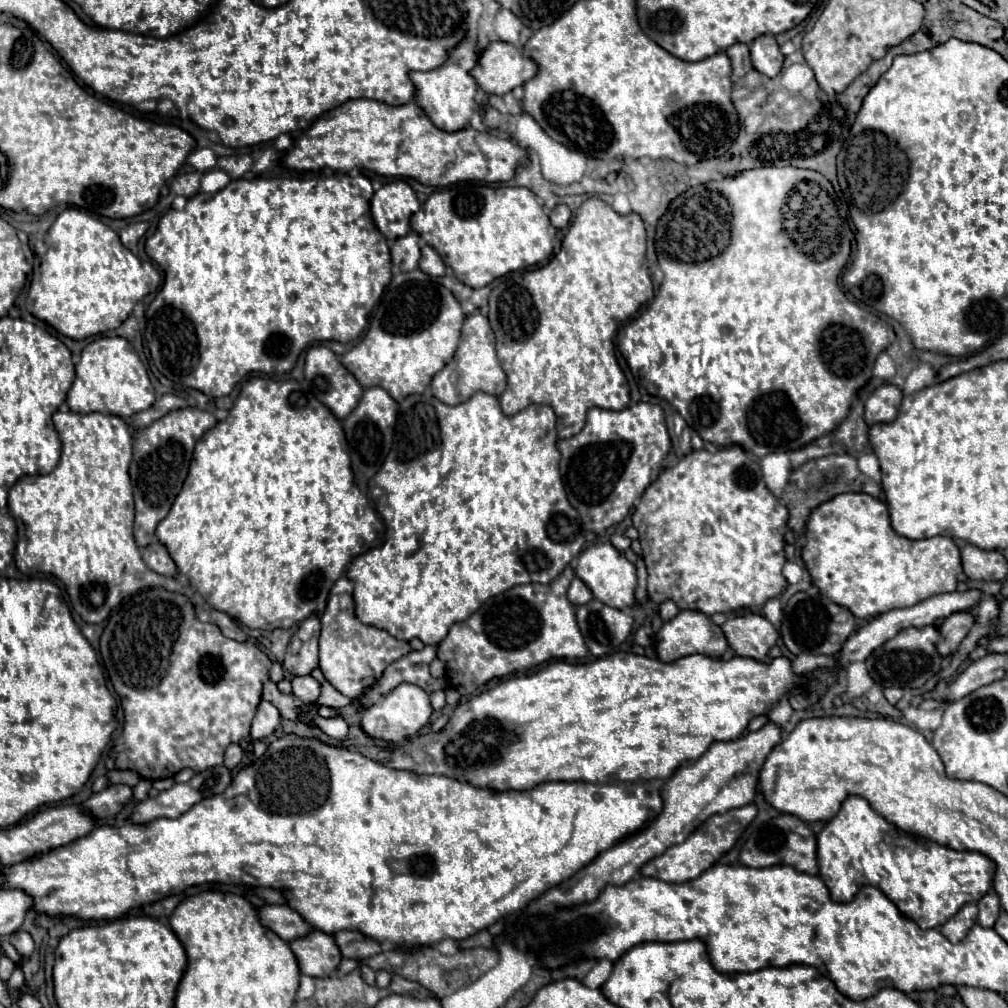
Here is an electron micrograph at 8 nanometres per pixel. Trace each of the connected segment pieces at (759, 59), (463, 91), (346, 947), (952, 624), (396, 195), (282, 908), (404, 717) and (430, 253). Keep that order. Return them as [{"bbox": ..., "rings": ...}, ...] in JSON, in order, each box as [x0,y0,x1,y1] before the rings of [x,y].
[{"bbox":[751,34,783,78],"rings":[[[763,34],[751,42],[751,62],[755,70],[773,78],[781,72],[783,54],[773,34]]]},{"bbox":[411,40,479,132],"rings":[[[465,40],[461,42],[461,46],[449,52],[449,60],[441,68],[427,70],[427,72],[411,72],[411,80],[417,86],[417,94],[415,94],[417,104],[425,110],[429,120],[443,132],[457,132],[467,128],[473,112],[479,108],[475,102],[477,82],[471,76],[471,70],[475,68],[477,58],[479,56],[475,52],[473,42]]]},{"bbox":[333,930,381,960],"rings":[[[343,930],[343,932],[337,932],[333,938],[335,938],[335,944],[339,946],[339,952],[343,958],[365,960],[365,958],[381,952],[381,946],[375,940],[359,934],[359,932]]]},{"bbox":[939,612,973,658],"rings":[[[955,612],[949,618],[943,620],[943,624],[939,626],[939,654],[943,658],[951,656],[957,652],[957,646],[961,644],[961,640],[967,636],[967,632],[973,626],[973,616],[969,612]]]},{"bbox":[371,180,421,242],"rings":[[[403,180],[379,188],[371,200],[371,214],[379,232],[391,242],[407,236],[411,216],[421,208],[415,192]]]},{"bbox":[257,904,311,942],"rings":[[[265,904],[257,912],[259,912],[259,922],[265,928],[273,930],[285,942],[291,942],[311,932],[311,926],[287,904]]]},{"bbox":[361,684,431,742],"rings":[[[399,684],[393,692],[389,692],[381,704],[369,706],[363,716],[361,716],[361,726],[365,732],[369,732],[375,738],[389,740],[389,742],[401,742],[409,736],[415,736],[431,718],[431,704],[429,704],[429,694],[421,690],[415,684]]]},{"bbox":[419,246,445,276],"rings":[[[423,246],[421,248],[421,262],[419,262],[419,268],[429,274],[429,276],[445,276],[445,264],[443,260],[439,258],[439,254],[431,248],[431,246]]]}]

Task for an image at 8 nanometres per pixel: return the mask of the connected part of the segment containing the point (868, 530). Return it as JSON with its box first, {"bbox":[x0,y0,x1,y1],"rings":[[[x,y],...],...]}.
{"bbox":[803,492,963,618],"rings":[[[859,492],[839,494],[829,502],[823,502],[813,510],[807,524],[807,546],[803,548],[803,562],[811,574],[813,584],[821,590],[823,596],[831,598],[835,604],[845,606],[857,618],[877,618],[895,608],[909,608],[927,598],[955,592],[957,590],[957,574],[963,572],[959,546],[945,536],[909,540],[899,536],[891,528],[889,510],[885,502]]]}

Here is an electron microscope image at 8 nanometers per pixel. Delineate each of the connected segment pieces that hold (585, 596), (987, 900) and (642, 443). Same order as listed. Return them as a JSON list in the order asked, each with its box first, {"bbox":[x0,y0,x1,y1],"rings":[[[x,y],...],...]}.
[{"bbox":[569,576,593,606],"rings":[[[575,576],[571,580],[571,586],[569,586],[569,602],[579,606],[579,604],[587,604],[587,600],[591,600],[591,598],[593,598],[591,590]]]},{"bbox":[977,892,1001,928],"rings":[[[989,892],[977,902],[977,906],[979,906],[979,924],[983,928],[993,928],[997,916],[999,916],[999,910],[1001,910],[999,896],[995,892]]]},{"bbox":[557,402,671,534],"rings":[[[637,402],[619,412],[591,408],[583,430],[573,438],[559,440],[557,448],[561,452],[561,476],[571,506],[579,512],[587,530],[603,534],[613,524],[619,524],[645,488],[657,480],[671,440],[661,406]]]}]

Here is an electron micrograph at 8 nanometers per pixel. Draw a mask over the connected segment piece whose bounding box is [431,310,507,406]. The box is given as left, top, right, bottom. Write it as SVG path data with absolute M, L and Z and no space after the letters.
M477 310L475 314L467 316L463 330L461 330L461 344L455 352L453 360L433 376L431 392L437 400L449 406L457 406L461 402L467 402L475 392L487 392L493 396L501 396L507 386L507 376L497 360L495 354L495 336L489 326L489 320Z

